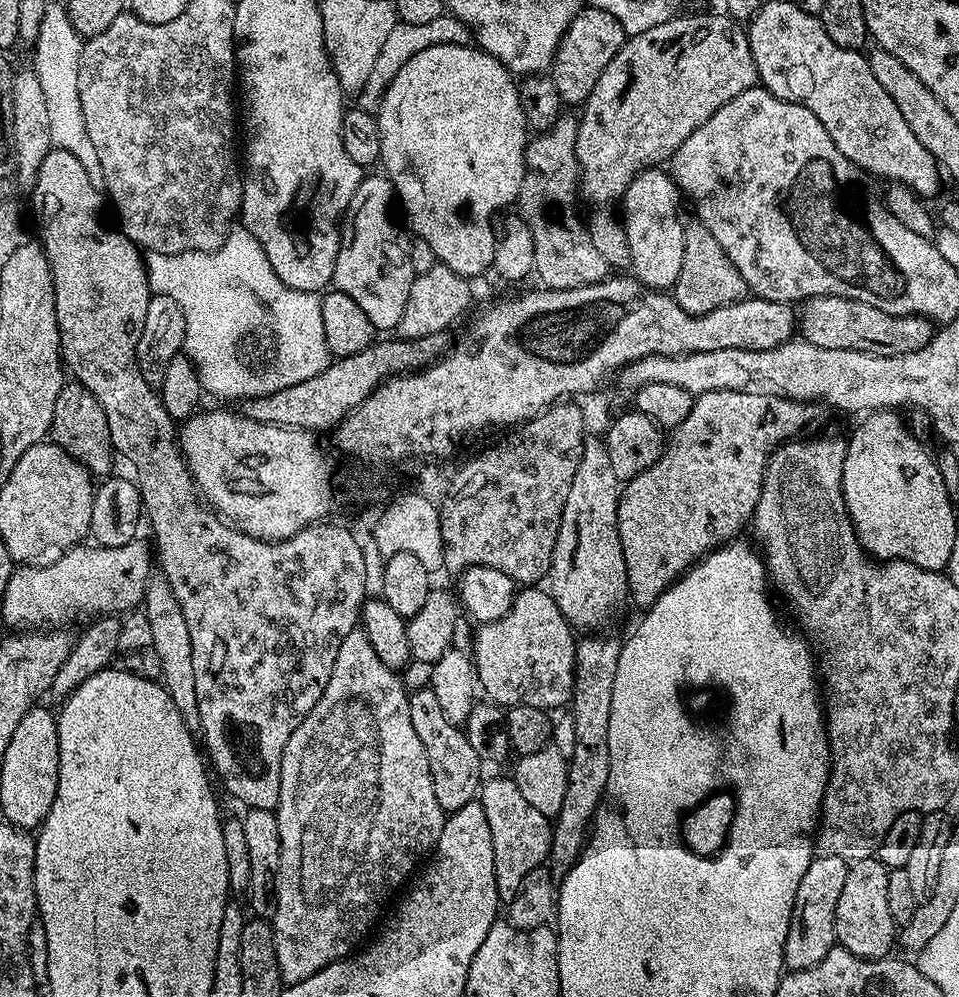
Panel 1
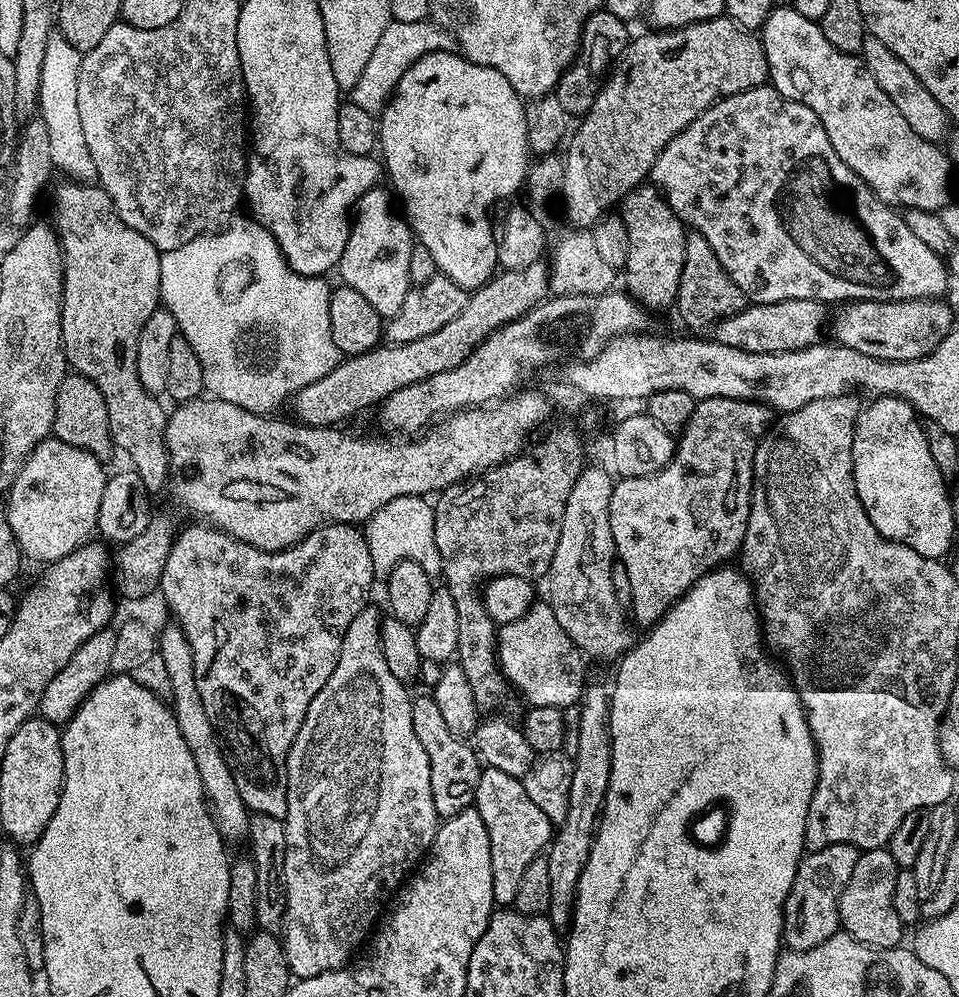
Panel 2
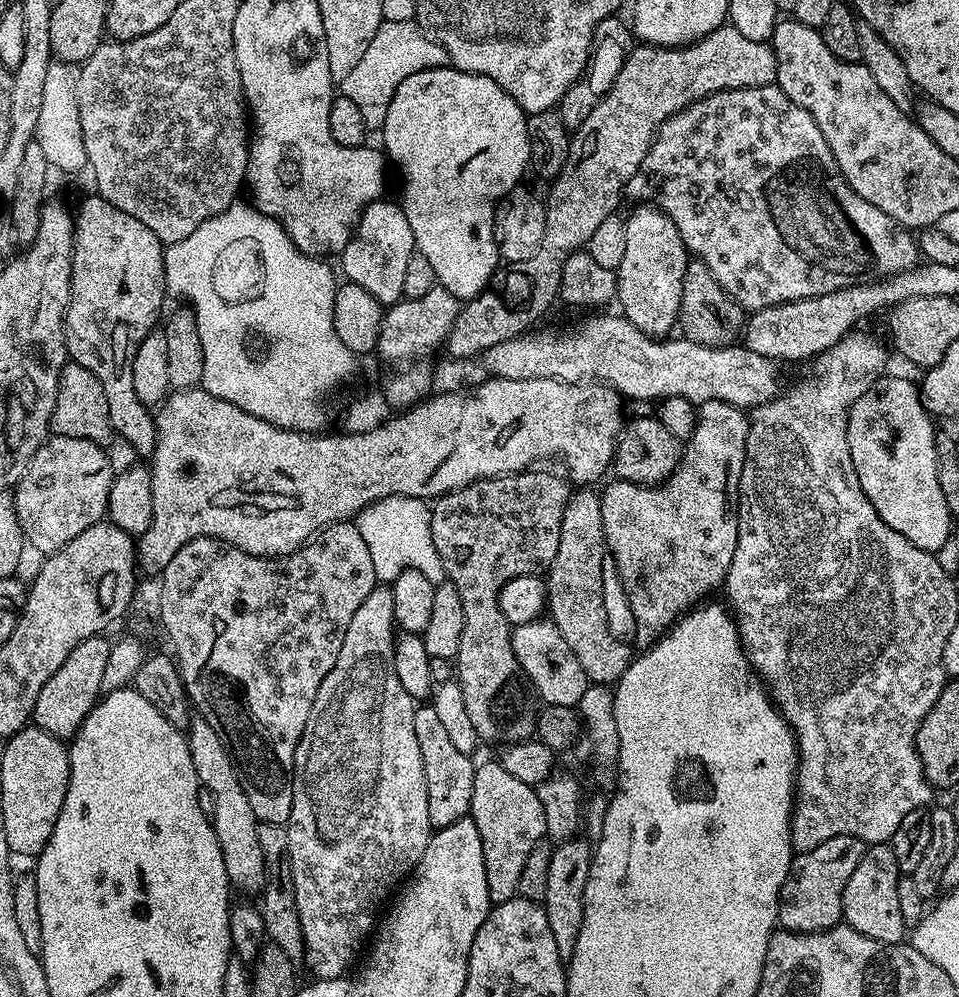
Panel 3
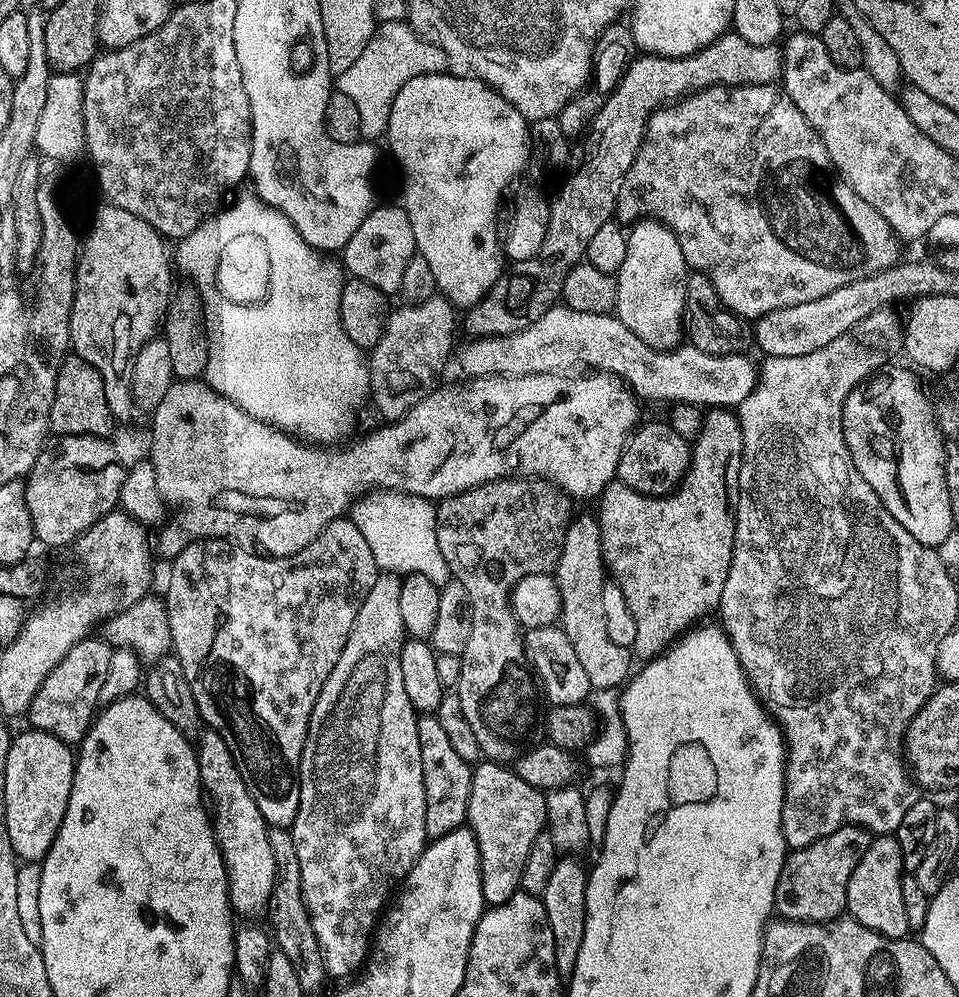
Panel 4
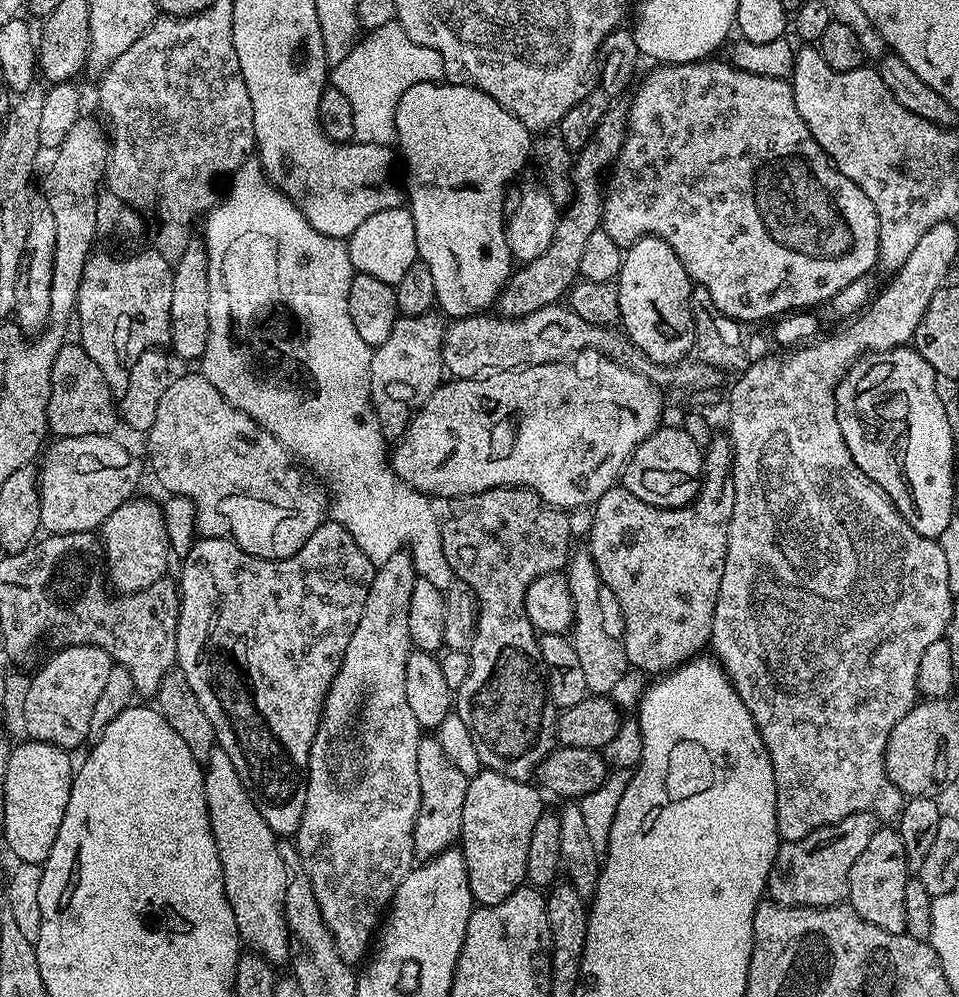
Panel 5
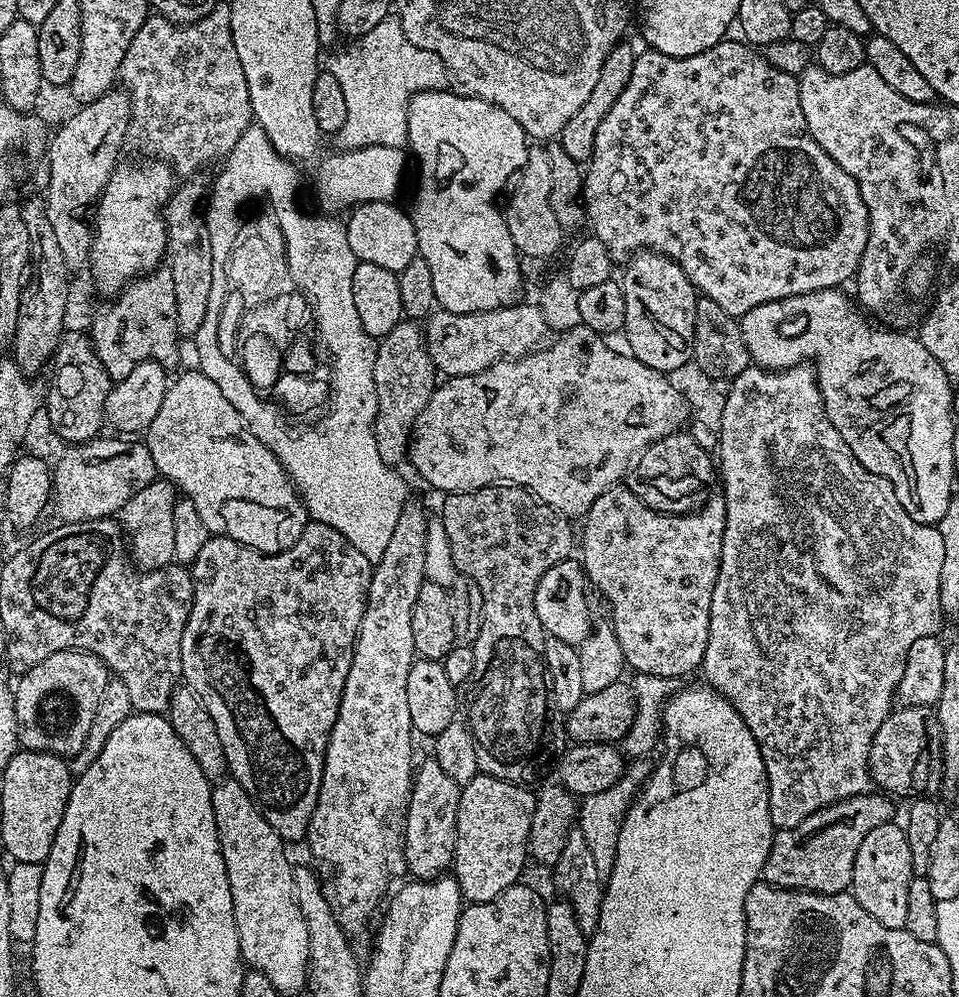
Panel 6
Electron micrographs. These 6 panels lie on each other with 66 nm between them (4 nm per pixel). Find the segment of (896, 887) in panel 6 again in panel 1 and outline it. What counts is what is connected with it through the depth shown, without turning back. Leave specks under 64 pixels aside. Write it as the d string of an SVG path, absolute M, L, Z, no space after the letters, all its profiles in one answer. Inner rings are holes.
M879 858L854 860L849 863L846 883L838 894L836 911L836 942L850 954L864 960L882 960L898 940L898 925L890 918L890 906L886 895L889 868Z

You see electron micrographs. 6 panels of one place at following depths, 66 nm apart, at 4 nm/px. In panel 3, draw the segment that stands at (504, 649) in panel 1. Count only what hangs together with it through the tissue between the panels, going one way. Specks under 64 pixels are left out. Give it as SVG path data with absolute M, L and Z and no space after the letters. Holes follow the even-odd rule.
M541 618L534 622L515 625L512 628L512 649L520 663L521 673L534 689L535 695L544 699L545 705L557 704L567 708L576 708L579 705L590 681L578 658L574 658L574 650L566 646L562 630L558 630L558 626L553 624L551 619Z

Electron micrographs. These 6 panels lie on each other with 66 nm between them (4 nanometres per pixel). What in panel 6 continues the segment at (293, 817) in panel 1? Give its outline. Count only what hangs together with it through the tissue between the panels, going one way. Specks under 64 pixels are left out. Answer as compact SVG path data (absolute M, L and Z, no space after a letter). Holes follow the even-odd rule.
M415 502L409 503L398 518L398 526L394 526L394 534L390 534L386 554L375 561L368 605L356 635L350 674L346 674L338 718L330 730L324 751L318 802L308 823L306 845L312 851L313 858L321 860L333 872L330 899L340 924L349 934L355 934L371 918L376 899L387 890L388 883L406 868L402 836L397 825L396 828L392 825L392 816L399 817L407 809L408 795L412 793L414 729L410 722L410 706L406 702L406 678L410 674L412 661L417 659L410 618L414 602L418 602L418 590L422 590L426 583L424 567L428 561L429 535L427 514Z

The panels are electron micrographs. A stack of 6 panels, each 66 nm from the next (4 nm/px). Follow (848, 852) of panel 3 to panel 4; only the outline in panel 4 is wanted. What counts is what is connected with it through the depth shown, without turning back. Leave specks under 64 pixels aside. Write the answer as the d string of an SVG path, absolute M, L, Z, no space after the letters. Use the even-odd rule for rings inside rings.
M845 824L814 842L810 846L789 851L784 857L782 874L776 887L775 911L786 920L802 920L821 924L845 915L848 899L846 890L854 866L871 846L874 836L859 824Z

